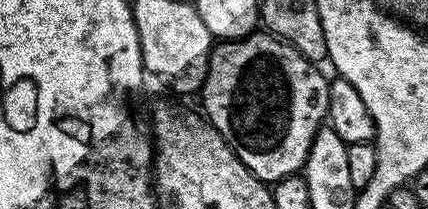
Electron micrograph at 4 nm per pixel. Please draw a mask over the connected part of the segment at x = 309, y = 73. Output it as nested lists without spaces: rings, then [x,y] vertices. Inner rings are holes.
[[[257,31],[239,41],[226,41],[213,48],[208,58],[208,73],[204,76],[203,116],[213,129],[224,136],[226,143],[238,155],[242,164],[265,183],[275,183],[303,170],[310,155],[314,135],[328,116],[329,78],[319,73],[317,66],[307,61],[296,48],[275,35]]]

